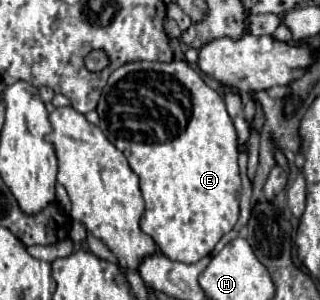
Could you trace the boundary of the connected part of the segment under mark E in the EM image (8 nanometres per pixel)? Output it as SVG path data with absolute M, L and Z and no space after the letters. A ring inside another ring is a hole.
M184 60L180 62L128 62L120 68L116 68L110 78L108 78L108 84L106 84L106 92L102 92L100 96L100 102L98 102L98 114L100 114L100 128L102 132L106 134L108 140L114 140L114 146L124 152L124 156L128 158L128 164L130 168L138 174L140 178L140 190L142 190L142 196L144 196L144 202L146 202L146 208L144 208L144 214L142 214L142 220L140 220L140 228L142 232L146 232L148 236L152 236L152 240L156 242L156 246L160 246L160 252L170 258L170 260L176 260L176 262L186 262L186 264L192 264L192 262L198 262L200 258L204 258L206 254L210 254L214 250L214 246L218 244L218 240L228 234L234 224L238 222L238 216L240 216L240 196L242 196L242 180L240 180L240 170L238 170L238 144L236 144L236 132L234 132L234 126L232 126L232 120L226 112L226 104L224 100L218 96L216 90L212 90L204 80L202 76L192 70Z

